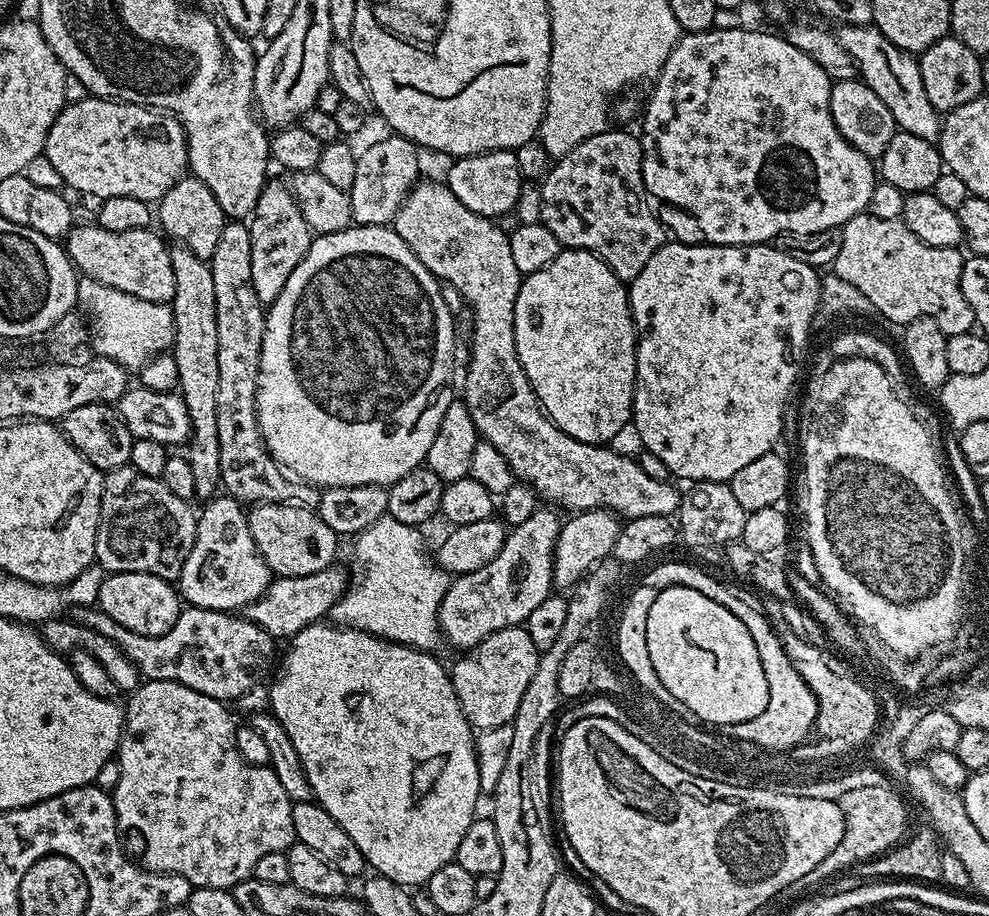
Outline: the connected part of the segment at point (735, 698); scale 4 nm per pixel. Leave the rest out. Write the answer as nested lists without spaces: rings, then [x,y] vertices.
[[[674,586],[653,595],[646,643],[662,686],[698,718],[711,724],[737,724],[758,718],[768,708],[766,676],[750,630],[698,590]]]

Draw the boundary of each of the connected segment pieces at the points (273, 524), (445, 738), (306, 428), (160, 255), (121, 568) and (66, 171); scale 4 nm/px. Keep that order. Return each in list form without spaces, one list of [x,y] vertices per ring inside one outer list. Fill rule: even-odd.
[[[299,503],[258,504],[247,513],[250,534],[266,562],[266,566],[277,577],[318,574],[318,570],[333,567],[338,537],[326,522],[322,522],[319,511],[300,508]]]
[[[331,622],[306,626],[297,636],[291,637],[291,644],[292,649],[285,654],[284,661],[283,656],[279,661],[276,681],[270,684],[270,712],[278,722],[282,722],[282,730],[290,734],[290,742],[294,742],[294,750],[298,750],[298,758],[302,758],[302,770],[306,770],[306,778],[310,778],[315,803],[323,806],[326,814],[330,814],[330,818],[334,818],[334,822],[338,822],[338,826],[342,826],[342,830],[354,838],[358,850],[362,850],[365,865],[373,873],[398,885],[427,885],[428,879],[442,870],[442,866],[455,861],[458,842],[462,842],[466,830],[470,830],[473,820],[477,819],[476,803],[482,799],[474,729],[468,723],[466,714],[462,714],[449,669],[443,668],[433,653],[421,652],[407,644],[395,644],[393,640],[383,640],[381,636],[371,636],[368,632],[359,632],[356,628],[346,628]]]
[[[382,224],[353,226],[325,236],[317,235],[306,250],[302,262],[294,266],[282,294],[267,309],[264,317],[262,358],[256,391],[256,413],[258,424],[268,453],[276,459],[293,477],[317,484],[317,489],[338,486],[366,486],[382,484],[390,486],[398,482],[410,470],[421,467],[428,459],[430,442],[438,434],[438,422],[446,414],[446,406],[454,399],[452,393],[452,351],[456,348],[456,336],[452,333],[454,315],[443,301],[441,281],[432,275],[410,250],[410,246],[397,234],[395,227]]]
[[[95,222],[77,223],[66,237],[66,251],[77,273],[87,279],[134,294],[134,298],[146,298],[146,302],[171,305],[174,298],[174,266],[170,266],[169,245],[159,231],[152,231],[151,227],[106,230]]]
[[[125,466],[107,473],[102,490],[102,510],[100,525],[96,535],[95,563],[104,567],[105,573],[145,572],[169,582],[179,581],[182,568],[196,537],[197,513],[192,513],[193,505],[170,494],[170,489],[160,481],[160,477],[148,477],[138,469]]]
[[[84,98],[88,100],[76,100],[65,103],[64,108],[58,114],[58,118],[54,122],[54,126],[48,131],[48,137],[44,143],[43,159],[48,159],[48,164],[73,188],[76,192],[81,192],[84,196],[96,196],[97,201],[109,200],[115,196],[129,196],[130,198],[138,198],[139,200],[147,200],[149,202],[159,202],[166,194],[166,190],[170,190],[170,186],[174,186],[179,180],[184,179],[189,171],[188,167],[188,137],[184,135],[184,128],[180,125],[179,120],[175,116],[159,111],[155,108],[146,108],[142,104],[126,104],[119,100],[110,100],[107,98]]]

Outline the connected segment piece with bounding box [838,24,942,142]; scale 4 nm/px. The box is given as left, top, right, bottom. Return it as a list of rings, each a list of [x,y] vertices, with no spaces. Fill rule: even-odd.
[[[846,24],[839,30],[840,44],[856,63],[859,79],[870,86],[870,90],[874,90],[874,94],[878,94],[882,102],[886,102],[886,110],[894,114],[897,129],[918,134],[918,138],[939,141],[942,116],[934,106],[930,106],[930,98],[926,98],[919,59],[913,53],[894,46],[894,42],[890,42],[890,38],[886,38],[886,34],[882,34],[872,24]]]

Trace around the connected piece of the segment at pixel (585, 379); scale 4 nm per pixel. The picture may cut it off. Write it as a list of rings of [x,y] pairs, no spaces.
[[[569,248],[561,250],[558,258],[554,258],[554,262],[550,262],[550,266],[537,272],[527,273],[521,279],[518,298],[514,302],[514,338],[520,365],[534,390],[537,404],[544,409],[545,416],[553,424],[558,425],[566,434],[570,434],[570,438],[581,440],[587,444],[604,446],[612,442],[608,440],[614,439],[627,424],[629,427],[632,420],[632,399],[636,393],[636,341],[638,337],[636,324],[632,321],[632,305],[628,303],[628,288],[625,281],[619,280],[610,270],[610,266],[606,266],[606,262],[602,262],[592,252],[581,248]]]

